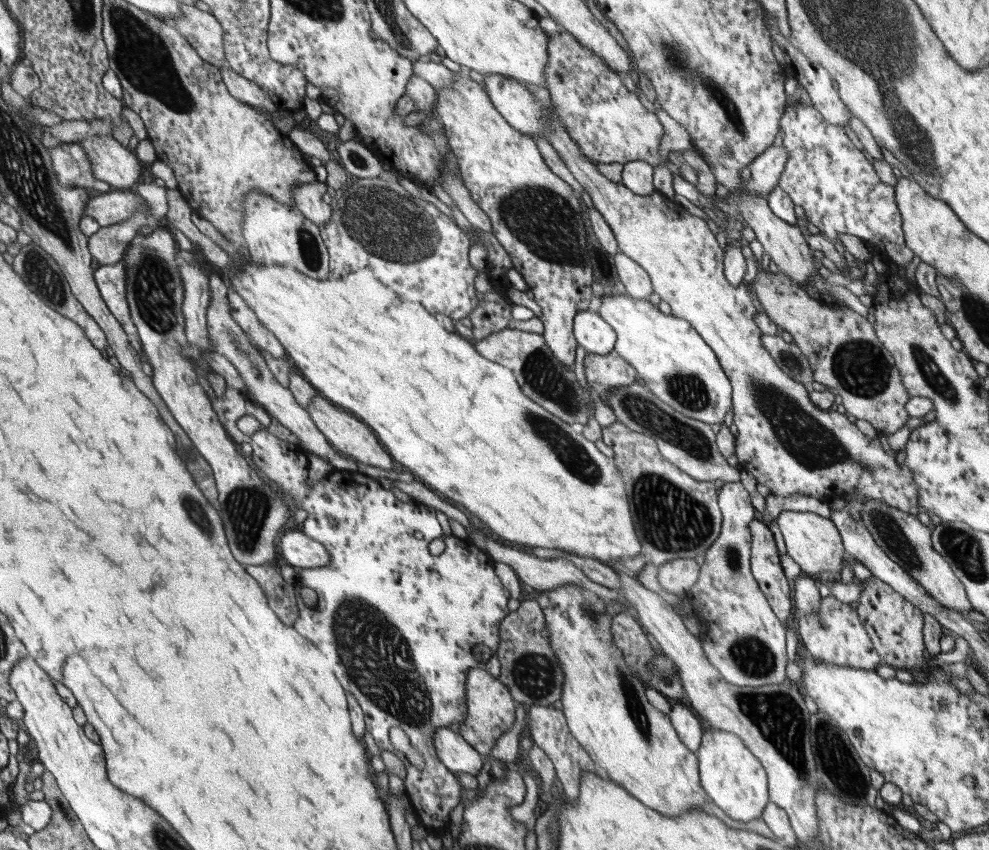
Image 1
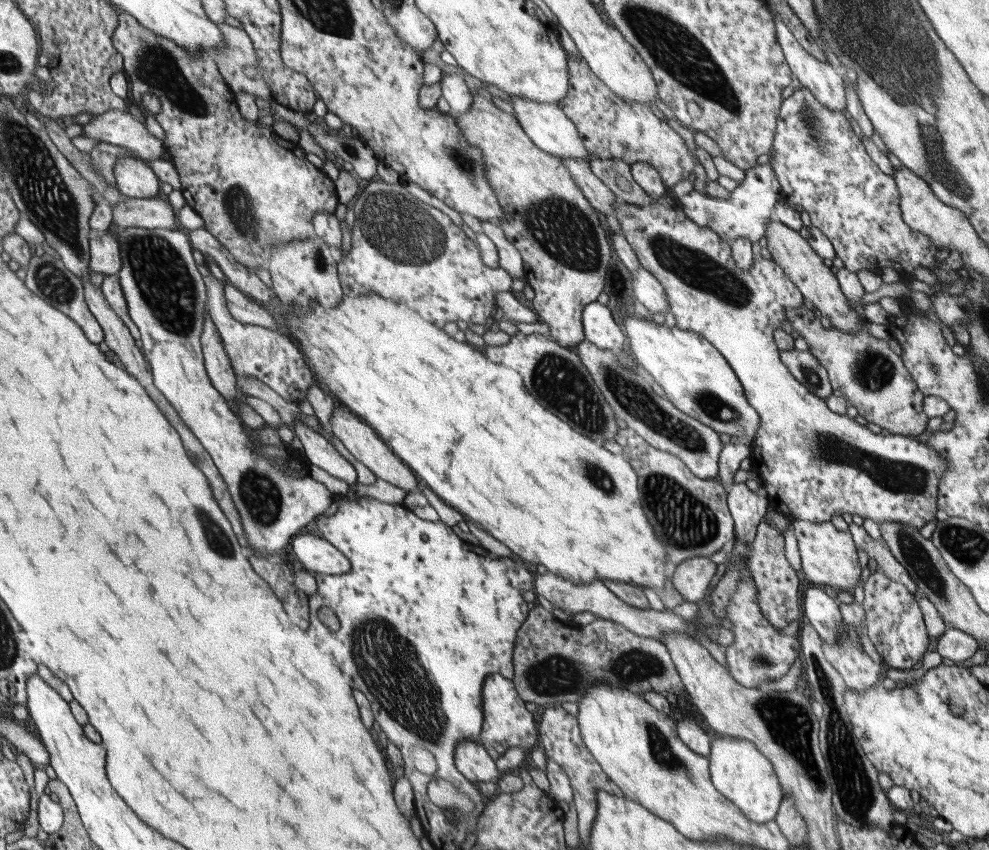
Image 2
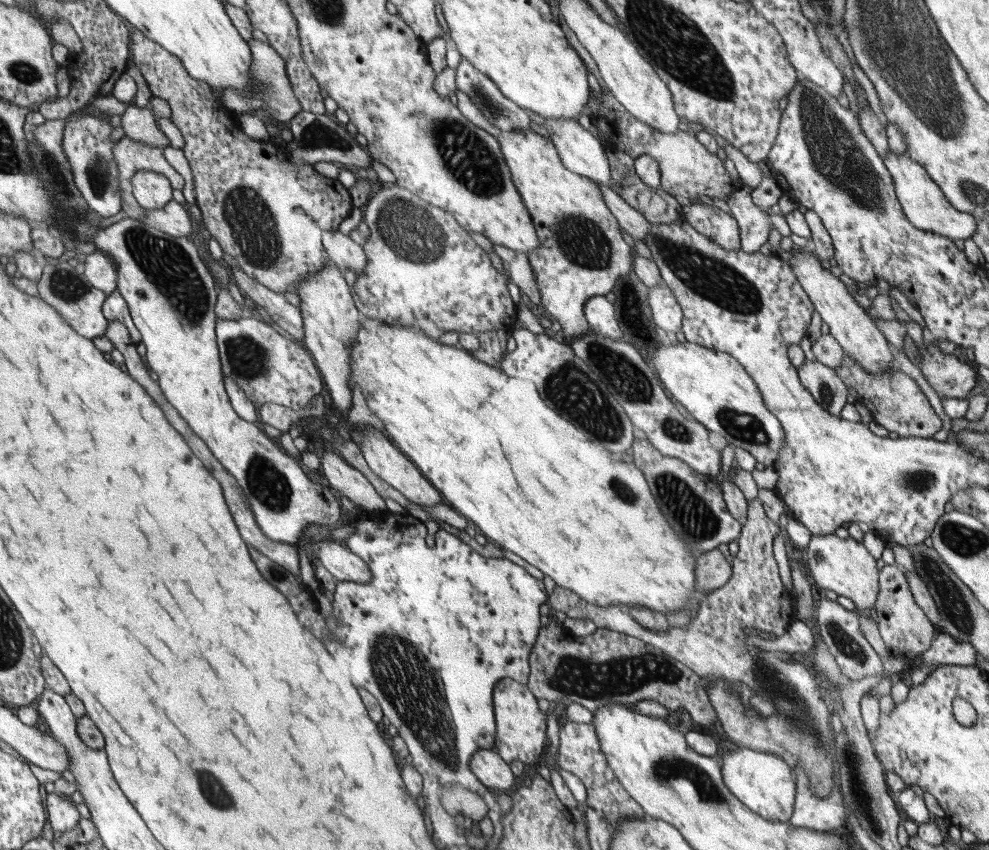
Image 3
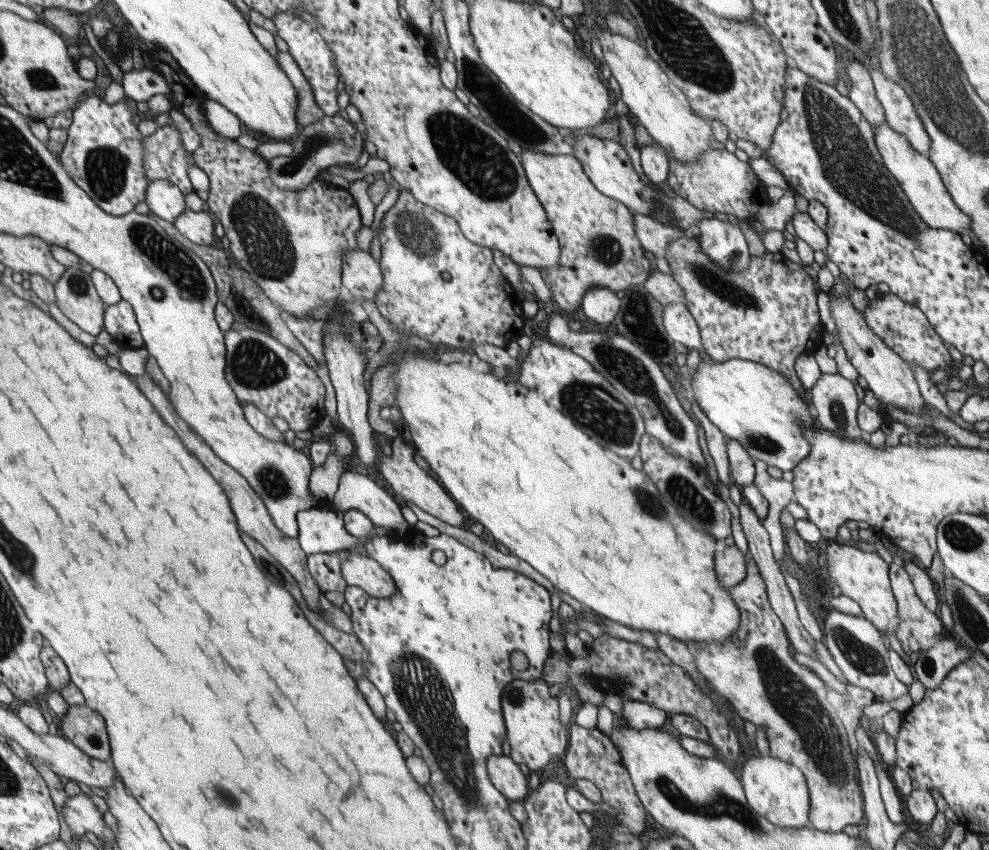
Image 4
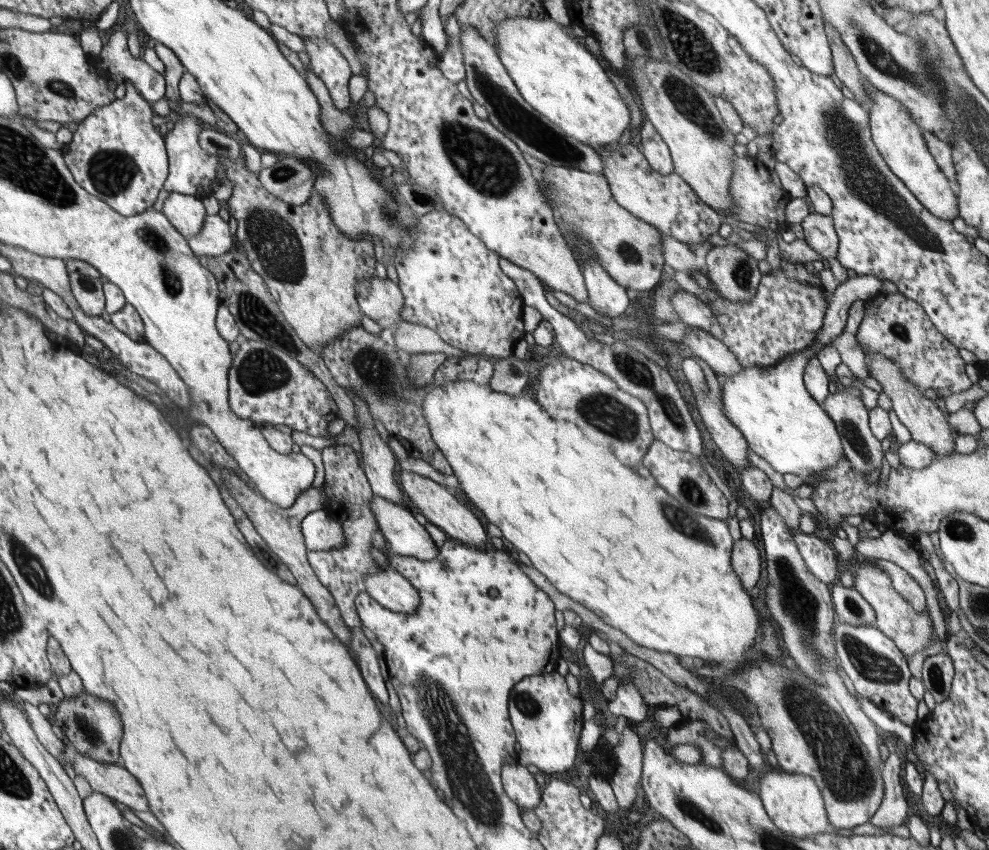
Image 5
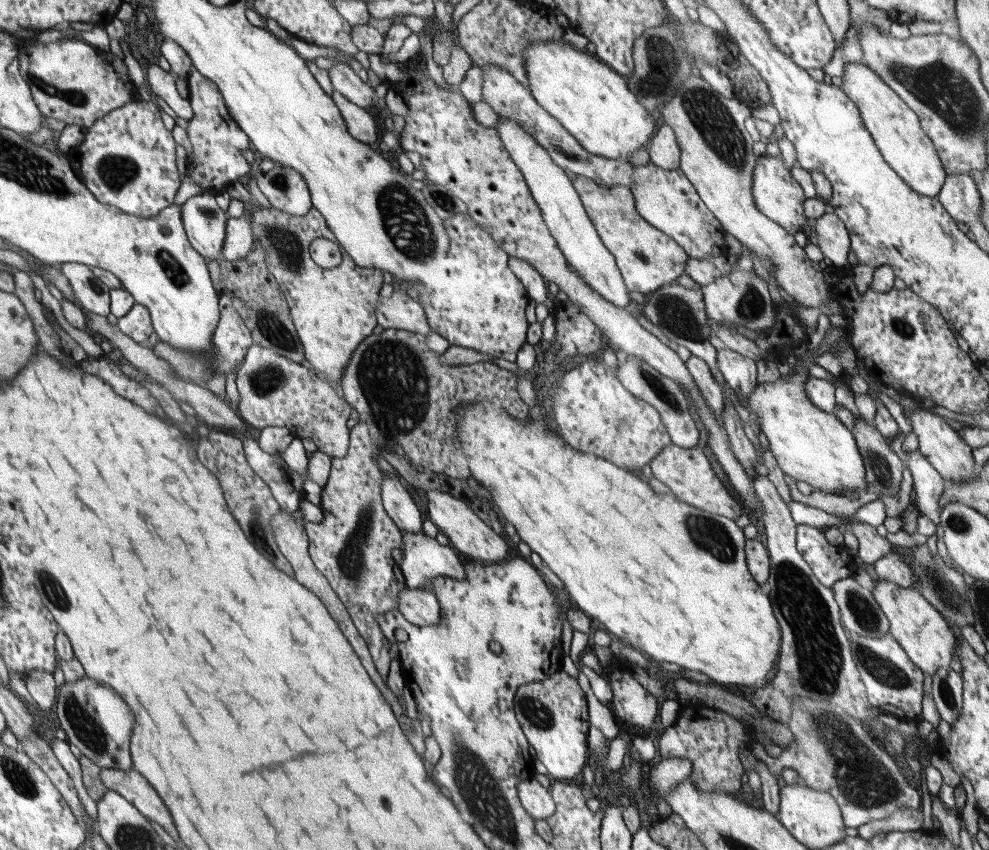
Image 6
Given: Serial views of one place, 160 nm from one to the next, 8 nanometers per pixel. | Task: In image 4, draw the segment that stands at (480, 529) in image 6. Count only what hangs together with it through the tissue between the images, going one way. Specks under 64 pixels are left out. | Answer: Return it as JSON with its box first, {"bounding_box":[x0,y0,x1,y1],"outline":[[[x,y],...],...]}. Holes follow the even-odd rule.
{"bounding_box":[380,435,464,527],"outline":[[[402,435],[392,439],[392,455],[384,455],[384,458],[380,459],[380,472],[384,475],[386,482],[392,486],[392,490],[397,494],[398,497],[401,497],[402,500],[412,502],[436,516],[440,520],[446,522],[446,524],[452,524],[452,526],[464,527],[464,514],[458,510],[458,505],[456,504],[455,499],[448,494],[447,490],[440,484],[438,479],[436,479],[433,474],[429,474],[428,471],[422,469],[415,460],[415,451],[412,450],[412,446],[404,440]]]}

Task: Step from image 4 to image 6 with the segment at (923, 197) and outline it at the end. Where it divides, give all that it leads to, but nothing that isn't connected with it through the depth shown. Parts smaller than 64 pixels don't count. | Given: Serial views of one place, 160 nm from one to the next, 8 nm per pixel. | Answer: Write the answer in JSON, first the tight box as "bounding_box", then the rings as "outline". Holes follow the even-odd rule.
{"bounding_box":[843,62,946,197],"outline":[[[864,62],[845,64],[843,91],[859,108],[865,127],[894,172],[918,194],[937,197],[944,186],[946,172],[932,140],[922,130],[918,115]]]}

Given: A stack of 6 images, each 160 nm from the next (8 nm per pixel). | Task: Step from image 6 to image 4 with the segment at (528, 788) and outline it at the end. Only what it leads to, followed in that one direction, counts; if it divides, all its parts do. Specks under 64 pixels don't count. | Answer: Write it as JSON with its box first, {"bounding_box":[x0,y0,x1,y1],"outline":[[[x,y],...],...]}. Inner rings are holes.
{"bounding_box":[487,753,529,801],"outline":[[[508,753],[488,756],[487,771],[492,784],[510,801],[523,801],[529,796],[529,779],[524,776],[519,764],[515,763]]]}

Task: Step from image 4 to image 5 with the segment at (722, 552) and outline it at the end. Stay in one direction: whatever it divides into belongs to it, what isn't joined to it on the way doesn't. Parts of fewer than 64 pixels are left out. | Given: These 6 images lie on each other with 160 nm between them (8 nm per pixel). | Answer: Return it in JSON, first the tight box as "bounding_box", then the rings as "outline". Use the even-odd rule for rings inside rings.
{"bounding_box":[732,540,760,591],"outline":[[[737,540],[732,546],[732,566],[742,581],[743,587],[748,591],[760,580],[760,550],[753,541]]]}

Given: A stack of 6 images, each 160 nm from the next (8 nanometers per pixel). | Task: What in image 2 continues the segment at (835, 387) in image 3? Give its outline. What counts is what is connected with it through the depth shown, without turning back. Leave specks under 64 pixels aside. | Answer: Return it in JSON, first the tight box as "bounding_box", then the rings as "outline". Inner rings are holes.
{"bounding_box":[780,349,834,400],"outline":[[[795,349],[780,351],[780,358],[788,367],[790,374],[818,398],[825,400],[833,395],[834,389],[827,370],[810,352]]]}

